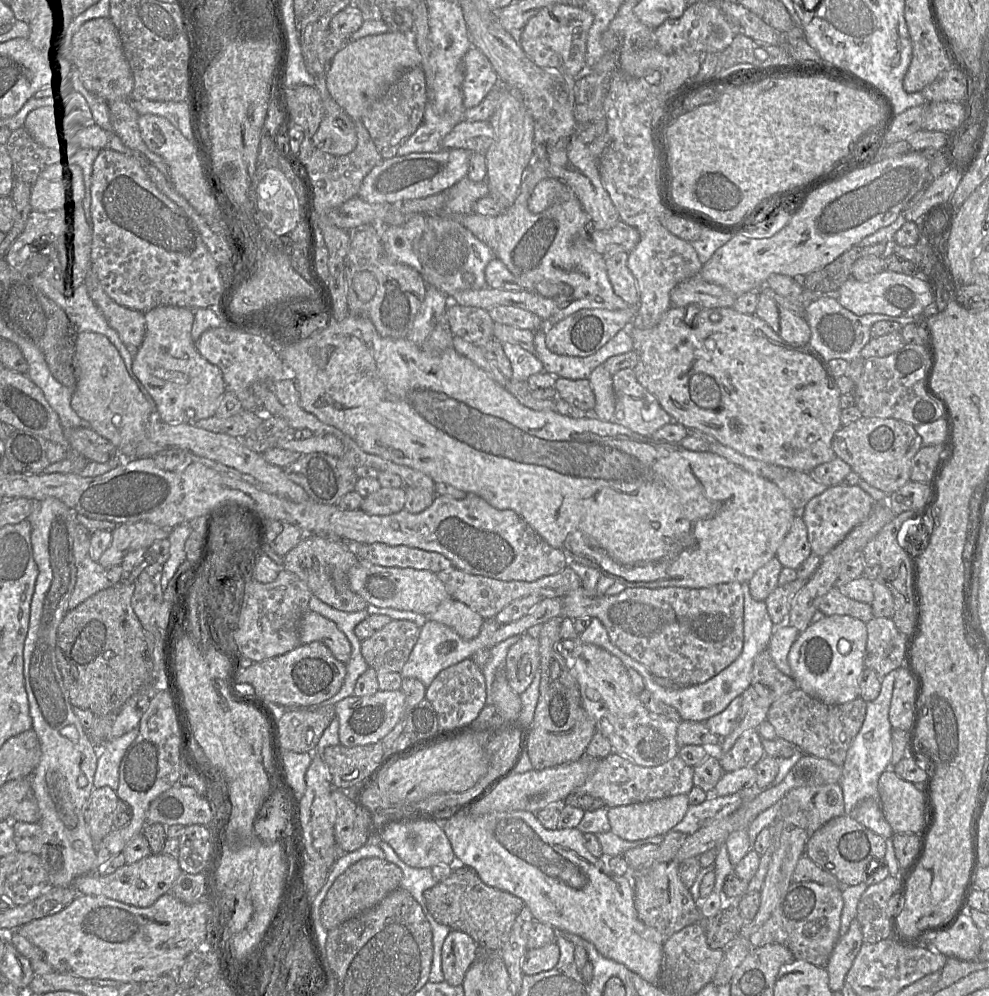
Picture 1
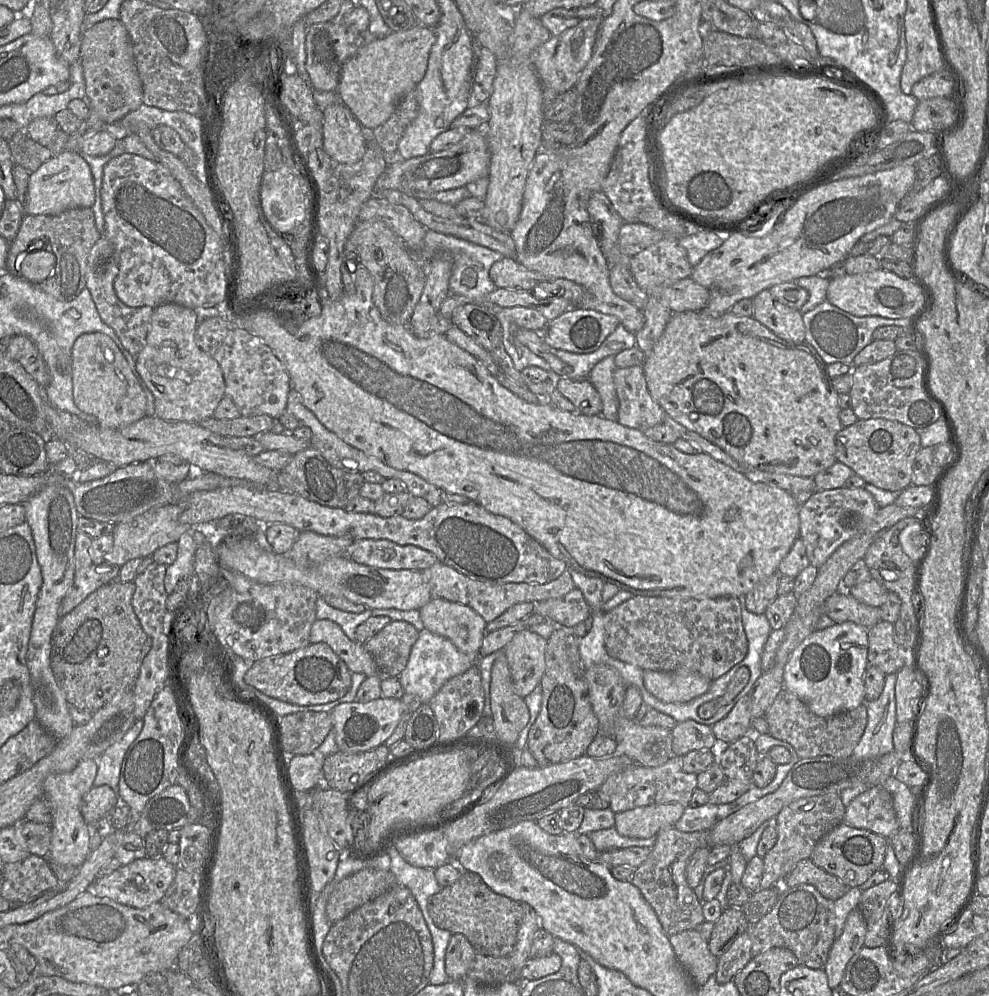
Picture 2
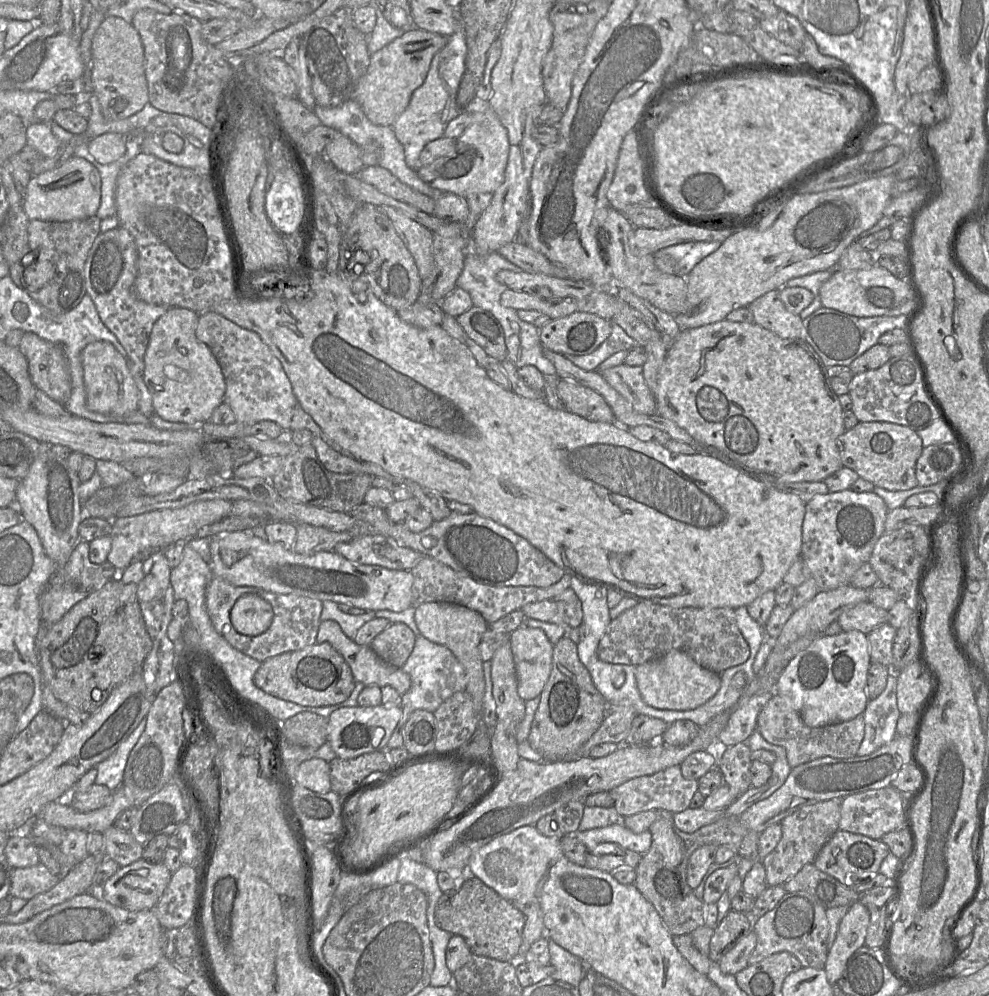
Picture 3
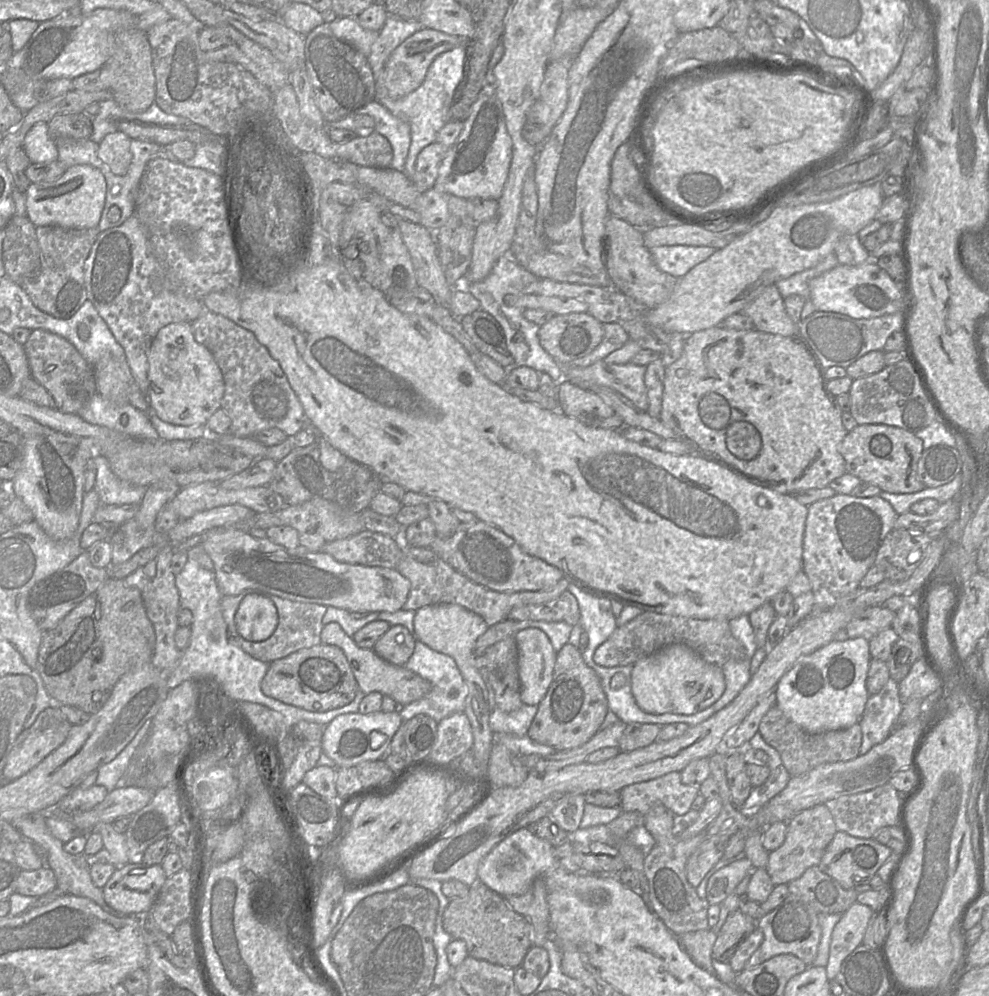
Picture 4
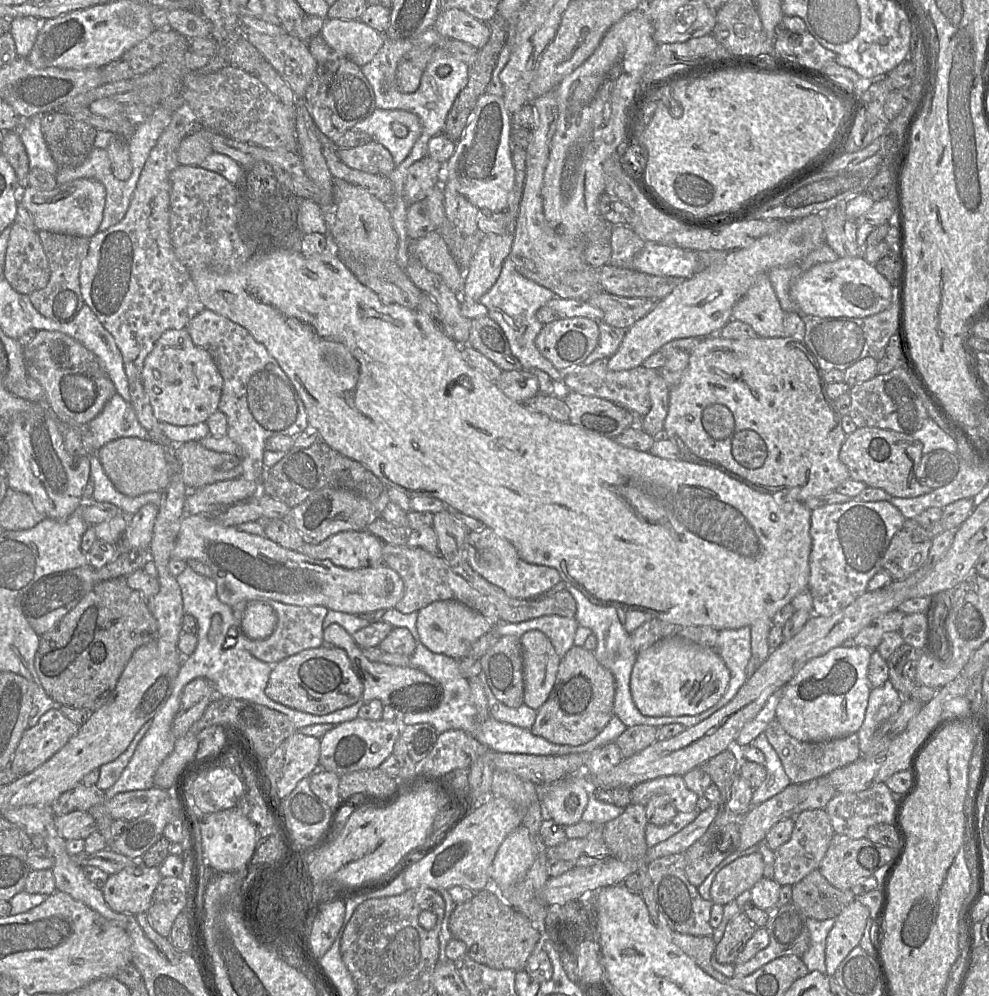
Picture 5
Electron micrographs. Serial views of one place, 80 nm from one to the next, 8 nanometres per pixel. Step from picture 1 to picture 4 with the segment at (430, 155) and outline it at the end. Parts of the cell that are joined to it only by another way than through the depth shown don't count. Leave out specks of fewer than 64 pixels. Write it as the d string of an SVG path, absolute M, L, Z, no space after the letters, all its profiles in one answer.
M479 94L462 132L441 162L433 189L464 199L498 200L508 179L512 139L507 131L502 104L495 96Z

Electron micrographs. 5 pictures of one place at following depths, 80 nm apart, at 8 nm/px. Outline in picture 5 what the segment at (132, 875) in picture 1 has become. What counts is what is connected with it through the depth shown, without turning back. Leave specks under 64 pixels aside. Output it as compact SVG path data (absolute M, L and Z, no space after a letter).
M139 863L135 868L125 868L108 877L102 888L104 900L112 910L118 913L132 915L146 913L151 906L152 896L161 879L159 867L147 867Z

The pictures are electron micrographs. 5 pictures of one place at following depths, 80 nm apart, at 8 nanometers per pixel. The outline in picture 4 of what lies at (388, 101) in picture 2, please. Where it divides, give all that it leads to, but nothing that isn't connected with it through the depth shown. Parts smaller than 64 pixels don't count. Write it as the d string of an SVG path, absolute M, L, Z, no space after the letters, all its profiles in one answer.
M421 28L404 40L390 55L384 67L384 85L391 99L401 98L421 86L433 60L457 46L465 46L467 39L429 28Z

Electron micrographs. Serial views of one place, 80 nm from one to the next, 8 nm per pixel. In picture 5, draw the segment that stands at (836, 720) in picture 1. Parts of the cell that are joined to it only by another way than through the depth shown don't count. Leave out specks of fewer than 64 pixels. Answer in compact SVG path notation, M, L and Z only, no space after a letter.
M774 718L765 730L765 735L778 754L791 784L800 784L825 776L837 768L846 766L860 757L857 733L822 742L803 742L790 736Z

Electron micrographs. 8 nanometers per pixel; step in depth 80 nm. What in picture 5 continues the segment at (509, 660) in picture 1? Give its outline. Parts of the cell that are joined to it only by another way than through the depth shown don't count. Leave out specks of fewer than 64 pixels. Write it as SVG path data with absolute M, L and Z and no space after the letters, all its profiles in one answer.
M530 630L520 637L523 655L524 704L538 710L548 699L555 681L560 657L539 630Z

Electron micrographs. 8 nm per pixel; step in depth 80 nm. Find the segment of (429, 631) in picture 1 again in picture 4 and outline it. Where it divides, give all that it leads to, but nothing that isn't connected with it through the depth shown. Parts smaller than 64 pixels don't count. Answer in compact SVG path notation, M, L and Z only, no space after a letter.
M417 640L414 652L404 667L430 682L431 689L421 699L402 707L400 712L402 721L407 722L416 715L423 714L431 717L438 723L453 713L464 712L468 688L452 657L434 651L420 640Z

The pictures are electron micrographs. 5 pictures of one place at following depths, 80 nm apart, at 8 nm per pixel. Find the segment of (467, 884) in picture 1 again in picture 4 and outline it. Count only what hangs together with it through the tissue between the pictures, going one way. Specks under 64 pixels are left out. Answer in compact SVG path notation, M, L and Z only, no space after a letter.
M478 881L469 886L465 897L449 898L443 914L443 927L454 939L464 940L468 955L507 968L521 966L531 945L530 924L515 912L505 898Z

